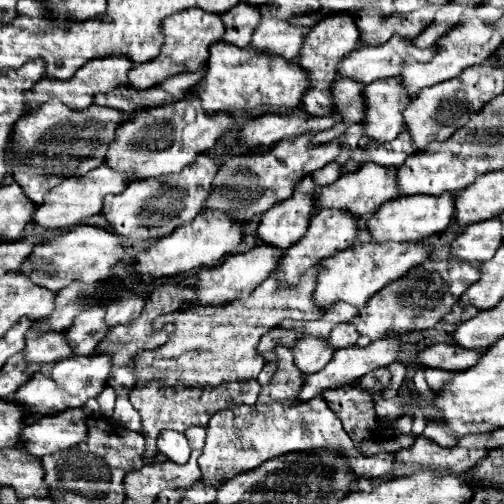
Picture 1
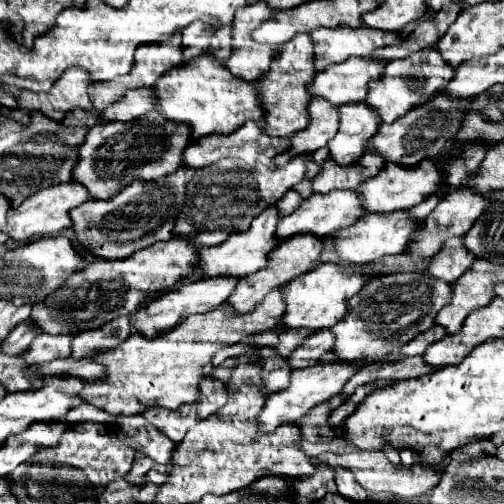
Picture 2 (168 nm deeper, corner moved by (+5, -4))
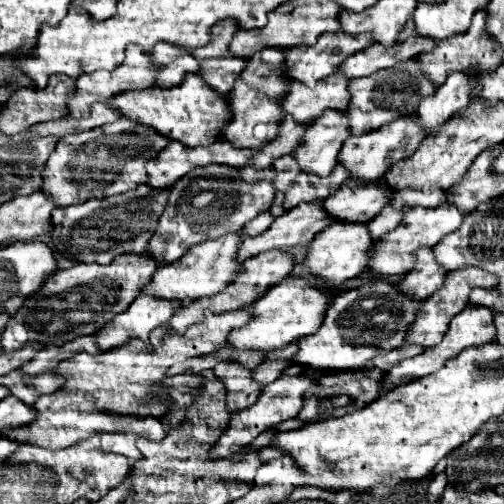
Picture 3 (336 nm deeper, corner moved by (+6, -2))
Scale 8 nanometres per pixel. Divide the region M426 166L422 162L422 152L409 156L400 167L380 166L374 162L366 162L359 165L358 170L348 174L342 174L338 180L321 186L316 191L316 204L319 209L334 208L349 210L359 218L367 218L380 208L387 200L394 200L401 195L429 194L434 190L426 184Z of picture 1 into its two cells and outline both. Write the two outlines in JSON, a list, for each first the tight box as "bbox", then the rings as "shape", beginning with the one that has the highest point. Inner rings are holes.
[{"bbox":[397,152,434,195],"shape":[[[422,152],[409,156],[409,158],[397,167],[400,195],[429,194],[434,190],[426,184],[426,166],[422,162]]]},{"bbox":[316,162,400,218],"shape":[[[374,162],[359,165],[358,170],[342,174],[338,180],[321,186],[316,191],[316,204],[319,209],[334,208],[349,210],[359,218],[367,218],[387,200],[394,200],[400,195],[397,167],[380,166]]]}]

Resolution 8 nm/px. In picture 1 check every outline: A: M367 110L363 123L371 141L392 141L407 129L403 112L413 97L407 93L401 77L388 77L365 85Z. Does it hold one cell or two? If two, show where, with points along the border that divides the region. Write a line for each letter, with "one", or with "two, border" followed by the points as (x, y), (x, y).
A: one

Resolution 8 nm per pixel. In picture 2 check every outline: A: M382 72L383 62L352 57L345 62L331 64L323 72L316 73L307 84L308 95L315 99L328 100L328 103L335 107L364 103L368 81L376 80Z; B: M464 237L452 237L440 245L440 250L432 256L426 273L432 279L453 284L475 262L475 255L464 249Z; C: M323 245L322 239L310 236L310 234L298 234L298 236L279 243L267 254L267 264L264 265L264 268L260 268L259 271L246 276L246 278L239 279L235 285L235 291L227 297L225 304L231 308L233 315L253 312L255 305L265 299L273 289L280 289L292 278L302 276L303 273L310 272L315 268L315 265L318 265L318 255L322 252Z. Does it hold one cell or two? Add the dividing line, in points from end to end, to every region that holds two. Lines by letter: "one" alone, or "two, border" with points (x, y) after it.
A: one
B: one
C: one

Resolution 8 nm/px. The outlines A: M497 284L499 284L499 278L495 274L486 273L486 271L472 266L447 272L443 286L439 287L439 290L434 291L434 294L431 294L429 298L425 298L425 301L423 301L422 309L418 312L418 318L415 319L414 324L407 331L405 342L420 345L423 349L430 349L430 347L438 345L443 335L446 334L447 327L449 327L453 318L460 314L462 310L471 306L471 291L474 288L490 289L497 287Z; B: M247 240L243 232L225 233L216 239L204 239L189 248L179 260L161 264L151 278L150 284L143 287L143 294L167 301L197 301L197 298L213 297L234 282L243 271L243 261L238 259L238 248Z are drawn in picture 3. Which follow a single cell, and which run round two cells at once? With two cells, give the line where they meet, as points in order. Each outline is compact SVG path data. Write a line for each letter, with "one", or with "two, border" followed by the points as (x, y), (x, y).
A: one
B: one

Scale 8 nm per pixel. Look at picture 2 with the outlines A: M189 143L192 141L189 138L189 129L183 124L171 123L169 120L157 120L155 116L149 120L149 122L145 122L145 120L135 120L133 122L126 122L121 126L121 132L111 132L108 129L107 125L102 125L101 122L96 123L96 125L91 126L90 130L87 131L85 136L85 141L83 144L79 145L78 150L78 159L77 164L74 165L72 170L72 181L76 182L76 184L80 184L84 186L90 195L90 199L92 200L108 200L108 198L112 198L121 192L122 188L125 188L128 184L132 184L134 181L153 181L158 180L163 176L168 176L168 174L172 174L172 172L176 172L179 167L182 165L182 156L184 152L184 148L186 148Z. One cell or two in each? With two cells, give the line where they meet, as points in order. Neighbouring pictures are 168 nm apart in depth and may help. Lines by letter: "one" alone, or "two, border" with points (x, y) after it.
A: one

